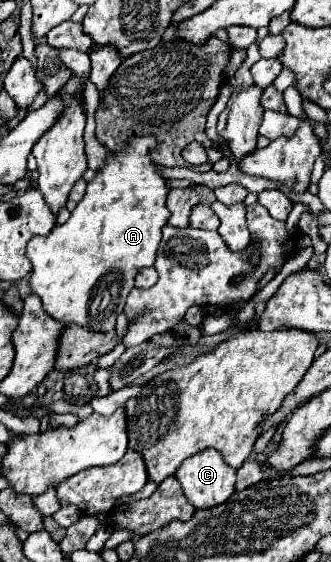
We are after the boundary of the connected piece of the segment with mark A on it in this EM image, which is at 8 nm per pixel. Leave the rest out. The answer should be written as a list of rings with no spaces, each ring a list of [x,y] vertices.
[[[141,136],[141,138],[131,140],[127,152],[119,152],[119,154],[109,156],[109,158],[107,158],[107,166],[103,166],[103,168],[99,170],[99,174],[87,184],[87,192],[85,192],[83,200],[77,204],[77,208],[71,212],[69,220],[67,220],[65,224],[61,224],[61,226],[55,226],[49,236],[45,236],[45,238],[43,238],[43,236],[35,236],[35,238],[29,242],[29,246],[27,246],[27,258],[31,260],[31,266],[33,266],[31,276],[29,276],[29,286],[31,286],[31,292],[41,298],[43,310],[45,310],[51,318],[55,318],[55,320],[59,320],[59,322],[63,322],[63,324],[77,324],[77,326],[81,326],[81,328],[89,328],[91,332],[111,332],[111,330],[115,330],[115,320],[117,320],[117,316],[123,312],[125,298],[127,298],[127,294],[129,294],[131,288],[133,288],[133,278],[135,278],[135,274],[139,272],[139,268],[153,266],[155,254],[157,254],[157,248],[159,248],[159,240],[161,240],[161,228],[167,224],[167,218],[169,218],[169,210],[167,210],[167,206],[165,206],[165,196],[167,196],[169,190],[167,190],[167,186],[165,186],[165,178],[163,178],[161,174],[157,174],[155,164],[153,164],[151,158],[149,158],[149,150],[151,150],[153,146],[155,146],[155,140],[151,140],[151,136]]]

